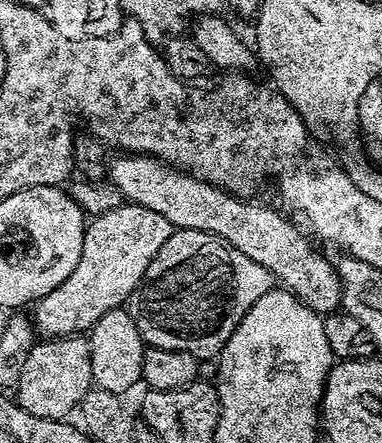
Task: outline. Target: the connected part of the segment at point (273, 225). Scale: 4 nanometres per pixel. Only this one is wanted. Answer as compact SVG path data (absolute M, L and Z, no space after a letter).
M120 153L115 157L116 160L113 158L107 164L107 178L127 202L154 209L154 213L162 213L162 217L166 217L173 228L205 231L223 239L238 249L238 253L246 253L250 261L258 261L258 265L270 272L283 290L301 299L321 317L335 312L341 306L340 278L333 260L315 251L308 244L309 236L304 236L288 220L291 218L275 206L263 207L260 203L252 203L256 201L251 198L232 195L221 187L210 185L169 163L155 159L153 155Z

